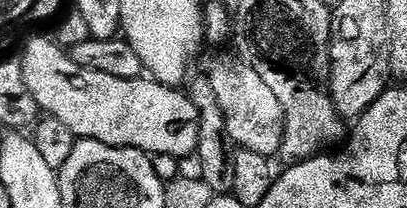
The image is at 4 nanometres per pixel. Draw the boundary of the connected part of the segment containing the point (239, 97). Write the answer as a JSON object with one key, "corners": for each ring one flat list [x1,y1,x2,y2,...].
{"corners":[[231,51,215,61,208,78,225,117,227,138,232,143,238,143,237,146,243,150,262,156,277,156,285,139,286,115,279,98,264,77,257,73,245,56]]}

